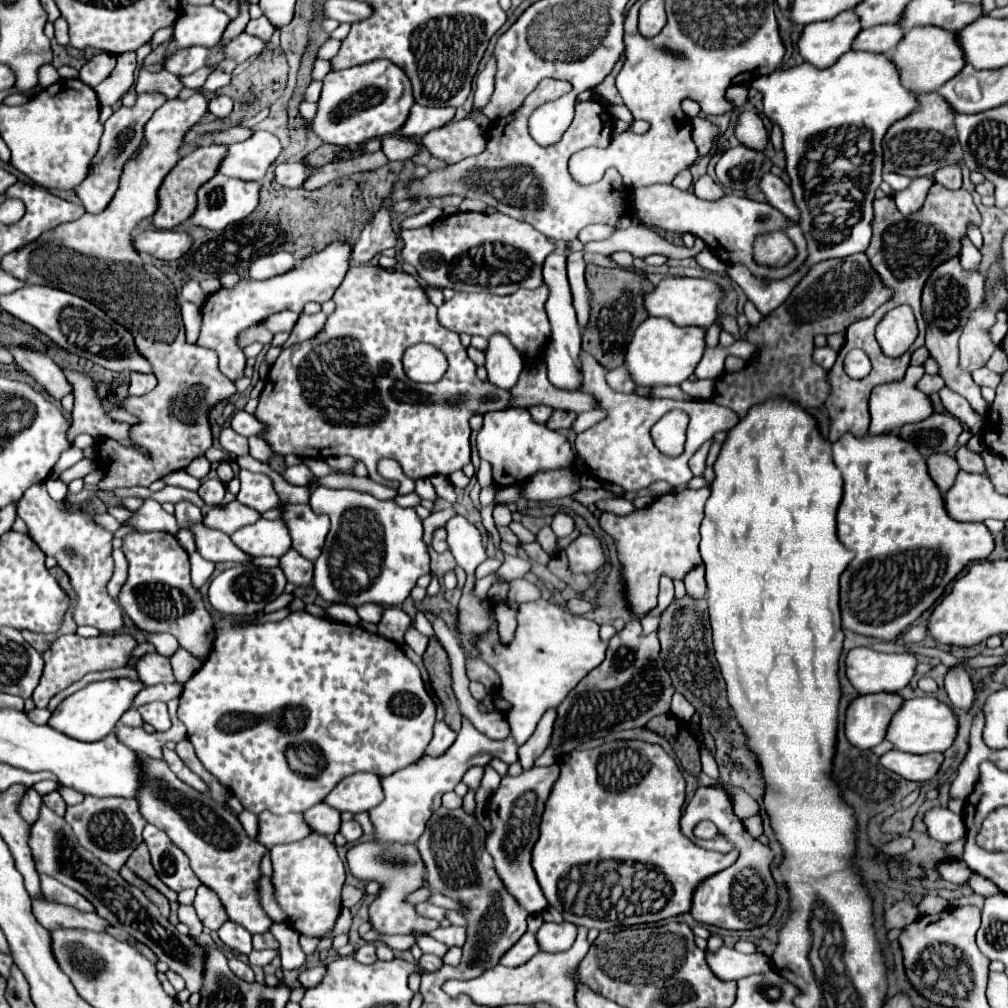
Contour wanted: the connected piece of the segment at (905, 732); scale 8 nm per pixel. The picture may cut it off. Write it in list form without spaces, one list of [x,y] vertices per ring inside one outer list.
[[[920,697],[904,701],[900,711],[894,715],[886,739],[894,745],[894,749],[908,753],[932,753],[946,751],[952,747],[958,733],[958,717],[956,713],[936,697]]]

